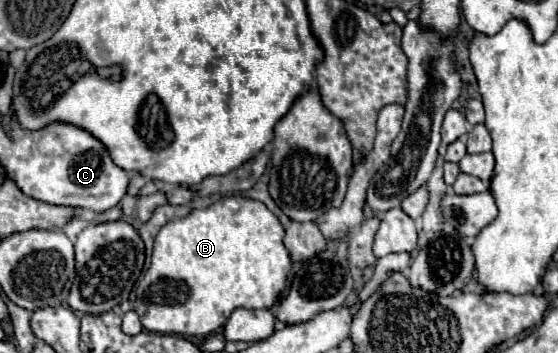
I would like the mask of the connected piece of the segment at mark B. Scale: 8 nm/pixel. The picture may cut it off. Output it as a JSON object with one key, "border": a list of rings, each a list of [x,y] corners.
{"border":[[[244,196],[220,198],[210,208],[194,210],[186,218],[170,220],[160,228],[150,268],[138,288],[136,312],[150,332],[210,336],[222,330],[236,308],[272,308],[286,286],[290,268],[292,260],[284,248],[284,228],[262,202]]]}

